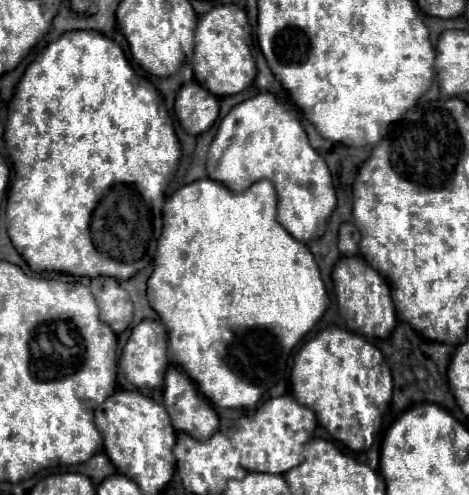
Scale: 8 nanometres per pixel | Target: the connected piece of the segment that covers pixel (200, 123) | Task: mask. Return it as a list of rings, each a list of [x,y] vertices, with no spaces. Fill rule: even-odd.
[[[196,80],[184,84],[176,96],[174,104],[176,118],[180,126],[192,134],[198,136],[206,132],[218,118],[218,98],[206,88],[202,88]]]

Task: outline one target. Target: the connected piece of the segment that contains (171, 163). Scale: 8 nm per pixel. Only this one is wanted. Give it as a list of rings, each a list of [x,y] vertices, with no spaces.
[[[74,30],[64,32],[58,40],[50,42],[41,50],[36,59],[26,68],[20,78],[14,98],[8,105],[8,124],[4,132],[6,148],[12,160],[12,179],[6,200],[6,224],[8,236],[18,250],[18,254],[28,262],[34,272],[62,272],[72,276],[112,276],[116,280],[130,280],[136,272],[152,262],[156,252],[156,240],[162,232],[162,204],[164,190],[174,176],[180,160],[180,142],[174,134],[172,118],[164,106],[158,90],[146,80],[136,76],[128,64],[122,48],[108,36],[96,31]]]

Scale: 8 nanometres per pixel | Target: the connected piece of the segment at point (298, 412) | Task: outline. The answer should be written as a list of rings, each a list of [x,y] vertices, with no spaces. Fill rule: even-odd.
[[[284,394],[278,398],[266,400],[254,416],[242,416],[232,422],[228,428],[228,438],[240,450],[240,464],[248,472],[270,472],[270,474],[284,474],[290,468],[302,462],[304,444],[312,438],[316,428],[316,416],[310,408],[298,404],[294,396]]]

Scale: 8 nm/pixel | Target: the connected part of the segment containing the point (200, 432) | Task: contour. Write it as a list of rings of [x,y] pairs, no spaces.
[[[174,366],[166,372],[164,406],[172,418],[172,426],[196,440],[208,440],[220,428],[216,410],[198,394],[194,382]]]

